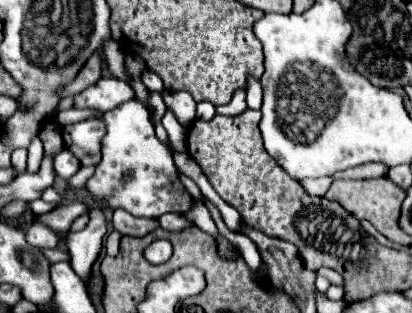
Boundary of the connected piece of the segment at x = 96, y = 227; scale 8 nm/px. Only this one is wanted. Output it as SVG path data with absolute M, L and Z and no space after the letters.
M96 208L90 212L90 222L82 232L68 232L64 236L68 254L70 254L70 264L86 286L90 284L92 264L96 262L96 258L100 254L104 234L106 234L104 212L100 208Z

